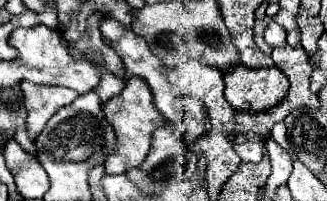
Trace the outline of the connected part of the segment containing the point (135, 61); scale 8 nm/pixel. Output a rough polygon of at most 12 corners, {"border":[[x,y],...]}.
{"border":[[103,19],[101,33],[123,59],[125,77],[141,77],[153,105],[177,121],[177,101],[161,59],[145,39],[119,21]]}

